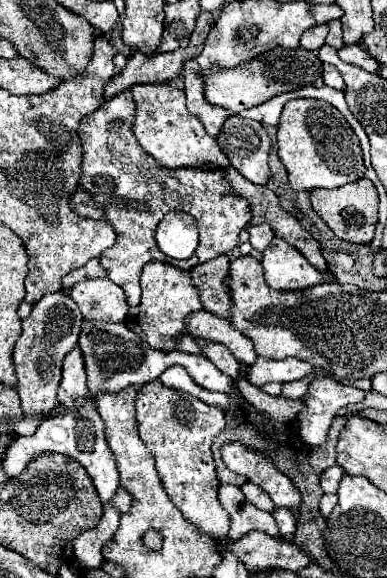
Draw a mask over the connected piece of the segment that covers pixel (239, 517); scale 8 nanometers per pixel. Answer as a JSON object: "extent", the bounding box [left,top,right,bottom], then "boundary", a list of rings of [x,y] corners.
{"extent":[218,484,280,540],"boundary":[[[222,484],[218,488],[218,500],[230,516],[230,538],[232,540],[240,540],[250,530],[260,530],[260,532],[266,532],[270,536],[280,536],[276,520],[272,518],[272,514],[256,510],[244,498],[244,494],[240,492],[238,486]]]}

